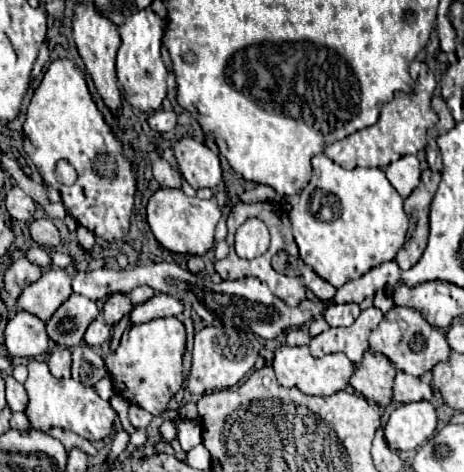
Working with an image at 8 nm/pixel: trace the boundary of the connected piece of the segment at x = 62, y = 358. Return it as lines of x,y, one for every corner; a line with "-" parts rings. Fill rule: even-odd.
55,349
51,355
49,355
49,371
53,377
71,377
71,351
69,349

